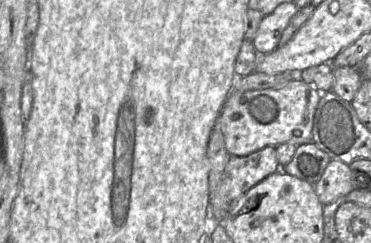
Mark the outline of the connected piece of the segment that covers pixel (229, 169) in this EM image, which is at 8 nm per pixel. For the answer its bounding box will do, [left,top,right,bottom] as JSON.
[220,146,282,202]

